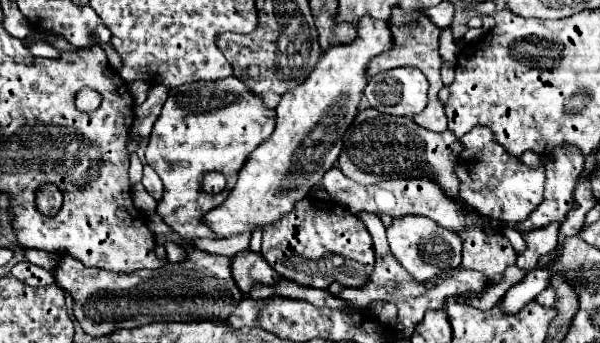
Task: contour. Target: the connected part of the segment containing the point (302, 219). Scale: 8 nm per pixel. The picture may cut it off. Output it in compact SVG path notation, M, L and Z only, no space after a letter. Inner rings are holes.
M311 197L301 199L279 223L263 231L261 253L279 275L285 275L285 279L317 289L327 289L333 281L343 287L361 287L367 283L375 263L373 241L363 221L343 207L337 207L333 201Z

